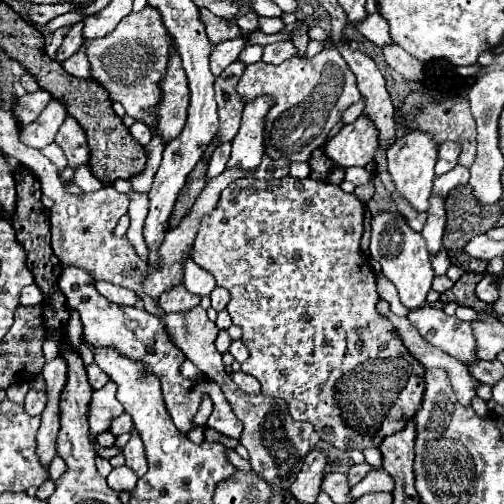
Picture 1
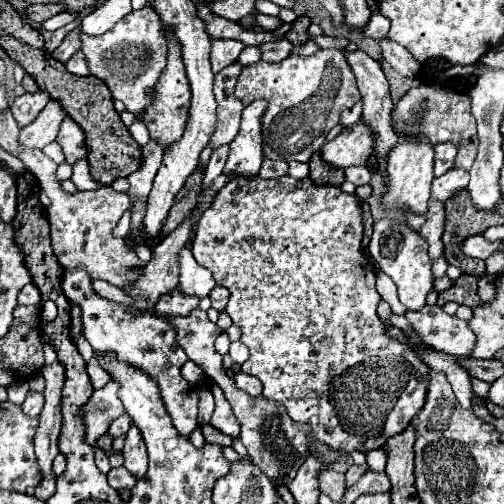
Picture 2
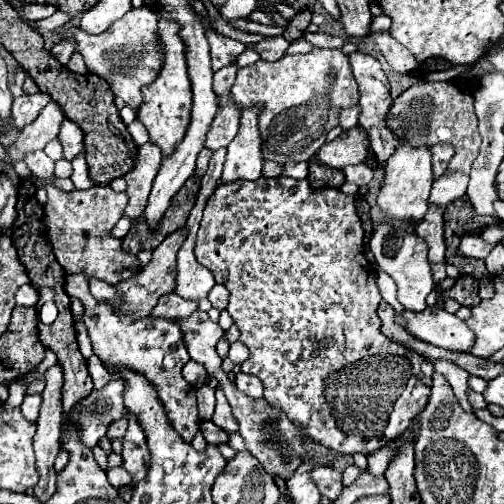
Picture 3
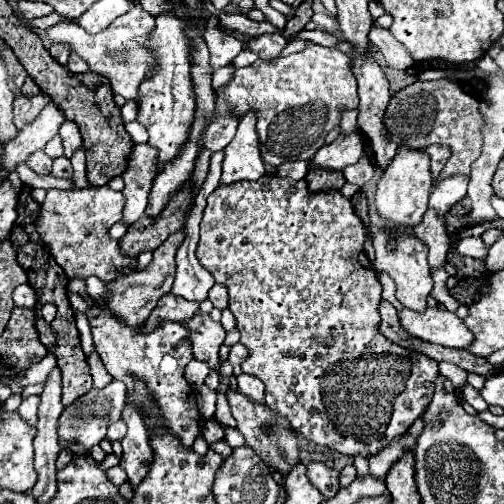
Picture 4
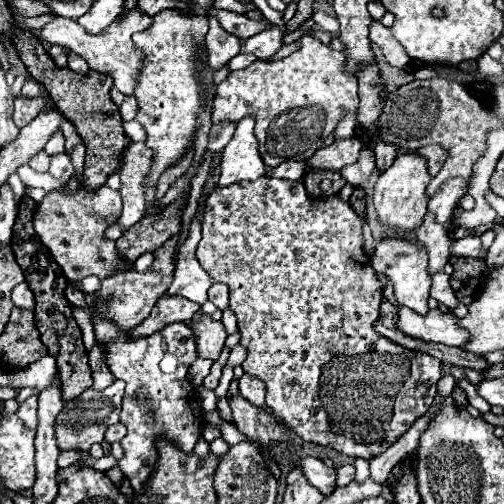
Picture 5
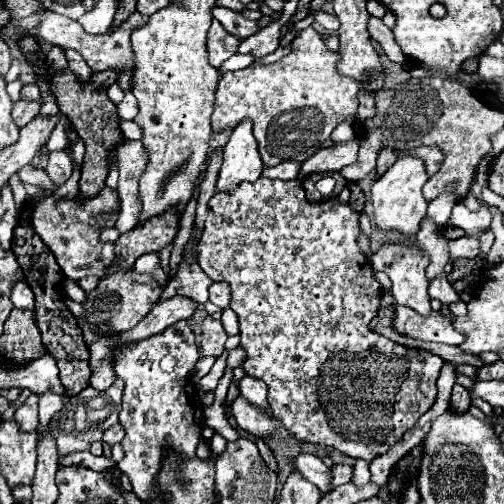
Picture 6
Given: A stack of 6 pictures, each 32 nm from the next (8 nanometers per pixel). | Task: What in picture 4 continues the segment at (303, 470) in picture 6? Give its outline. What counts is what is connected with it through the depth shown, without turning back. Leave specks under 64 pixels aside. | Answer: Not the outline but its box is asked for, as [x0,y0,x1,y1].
[306,460,340,498]

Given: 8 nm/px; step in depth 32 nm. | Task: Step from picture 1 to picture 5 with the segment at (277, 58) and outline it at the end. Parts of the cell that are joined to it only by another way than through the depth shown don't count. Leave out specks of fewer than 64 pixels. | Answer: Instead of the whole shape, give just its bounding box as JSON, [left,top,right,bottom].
[240,25,282,56]

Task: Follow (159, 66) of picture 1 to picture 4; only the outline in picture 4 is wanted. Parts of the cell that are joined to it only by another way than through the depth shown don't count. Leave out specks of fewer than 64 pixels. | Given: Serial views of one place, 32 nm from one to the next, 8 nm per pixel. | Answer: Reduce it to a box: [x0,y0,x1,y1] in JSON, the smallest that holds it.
[44,6,154,100]

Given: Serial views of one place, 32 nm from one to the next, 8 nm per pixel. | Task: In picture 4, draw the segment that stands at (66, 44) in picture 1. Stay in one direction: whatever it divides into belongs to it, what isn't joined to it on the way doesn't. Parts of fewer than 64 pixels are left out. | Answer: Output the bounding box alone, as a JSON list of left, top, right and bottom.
[50,44,70,66]

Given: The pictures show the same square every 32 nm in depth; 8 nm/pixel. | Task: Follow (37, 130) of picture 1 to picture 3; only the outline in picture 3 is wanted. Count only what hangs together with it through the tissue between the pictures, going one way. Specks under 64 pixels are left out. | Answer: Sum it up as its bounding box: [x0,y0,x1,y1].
[6,102,64,162]

